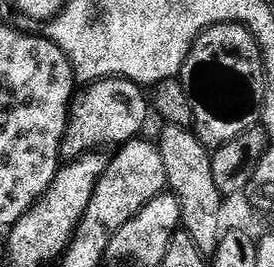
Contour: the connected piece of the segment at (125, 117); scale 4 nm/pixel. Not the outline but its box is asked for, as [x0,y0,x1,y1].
[59,79,149,161]

